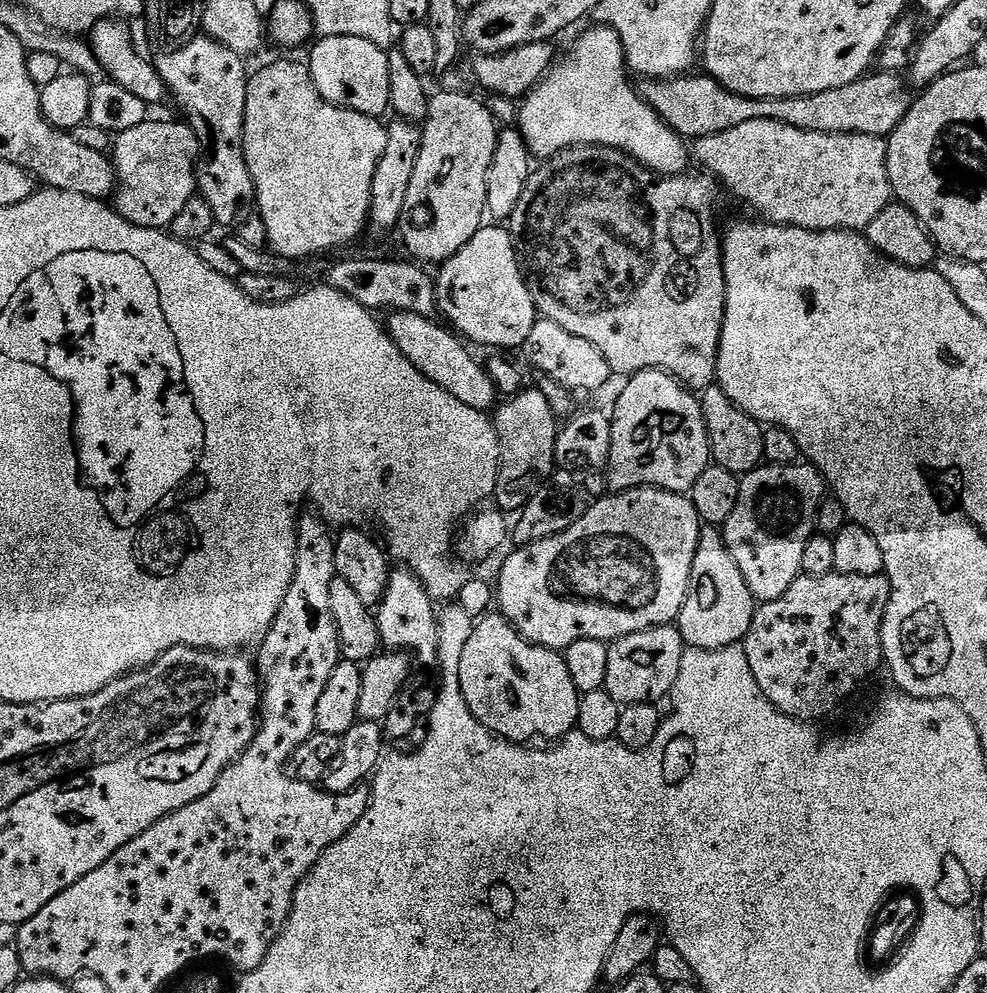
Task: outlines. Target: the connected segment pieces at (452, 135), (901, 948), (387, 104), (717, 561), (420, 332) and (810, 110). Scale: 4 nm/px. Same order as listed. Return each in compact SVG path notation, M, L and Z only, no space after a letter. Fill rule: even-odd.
M440 92L428 101L428 116L422 124L422 131L422 154L418 154L418 167L414 169L414 178L410 181L406 206L402 206L398 236L404 239L409 257L420 262L443 262L458 254L458 250L462 250L462 246L466 246L466 242L470 242L470 238L474 238L474 234L478 234L485 223L486 174L494 158L498 125L487 103L480 101L479 104L474 97L464 92Z
M891 884L884 888L880 895L880 900L874 902L872 913L868 916L868 924L864 927L864 940L860 940L860 964L864 964L864 972L881 976L883 972L888 972L908 952L908 944L916 940L916 932L924 928L924 892L916 888L916 884Z
M321 36L311 48L312 53L306 57L308 72L318 94L322 94L328 104L377 118L391 109L390 71L385 49L366 38L349 36Z
M704 526L700 530L698 550L694 554L694 566L690 566L690 582L686 602L680 611L678 627L685 645L702 652L716 652L740 644L747 636L758 607L738 562L724 544L724 533L719 527Z
M393 312L387 318L388 333L398 350L402 350L402 354L406 354L406 358L410 358L412 365L422 374L426 374L430 382L442 386L446 394L454 394L458 402L466 402L466 406L479 412L487 413L497 407L497 381L490 378L487 367L481 361L479 364L472 360L471 354L464 349L465 341L459 335L453 334L443 323L436 324L435 319L427 320L418 314Z
M879 70L865 74L846 86L838 86L838 90L822 90L818 94L790 98L746 98L726 90L707 74L692 75L644 78L638 84L641 98L674 131L692 142L710 134L722 134L722 130L734 130L734 126L755 120L773 120L818 134L887 138L900 125L902 118L906 118L913 102L897 73Z

